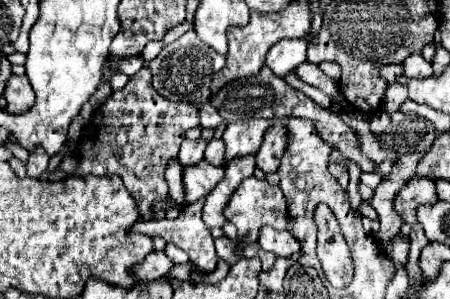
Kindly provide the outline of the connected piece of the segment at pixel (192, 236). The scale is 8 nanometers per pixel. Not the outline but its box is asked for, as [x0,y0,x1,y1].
[132,200,218,272]

